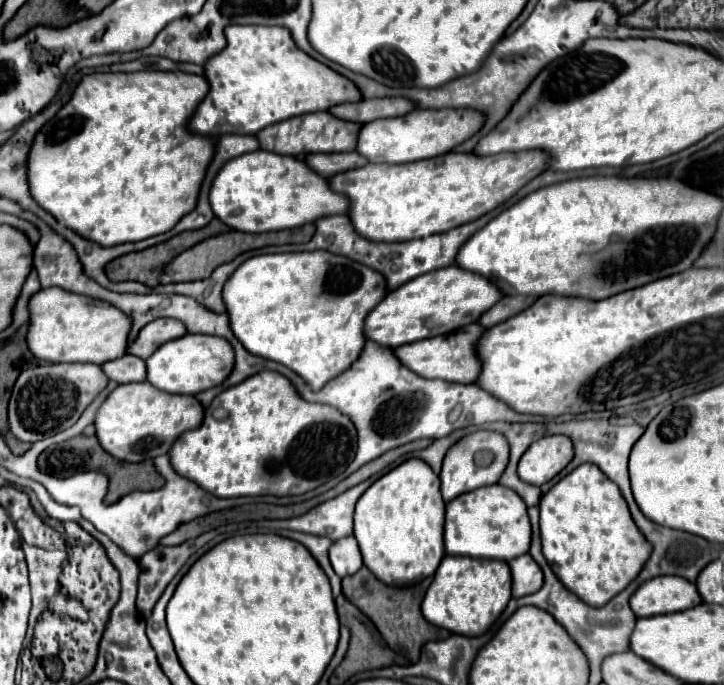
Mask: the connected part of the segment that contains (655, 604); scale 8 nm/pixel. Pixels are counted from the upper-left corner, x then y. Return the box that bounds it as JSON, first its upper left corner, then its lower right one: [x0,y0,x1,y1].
[630,575,702,617]

